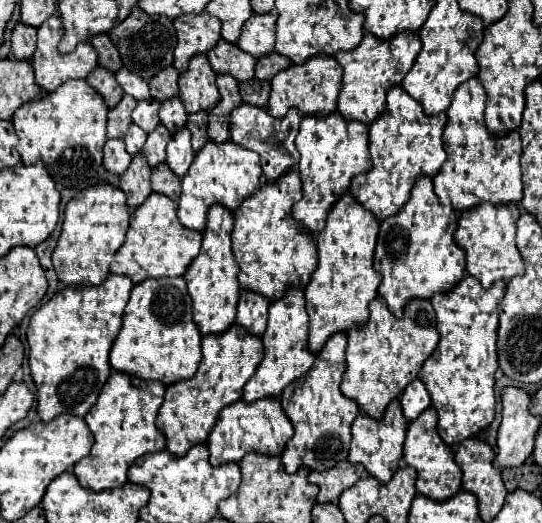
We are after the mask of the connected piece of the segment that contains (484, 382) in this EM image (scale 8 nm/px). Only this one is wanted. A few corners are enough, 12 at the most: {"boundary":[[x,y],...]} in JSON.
{"boundary":[[465,274],[431,302],[419,378],[455,446],[495,418],[505,282]]}

